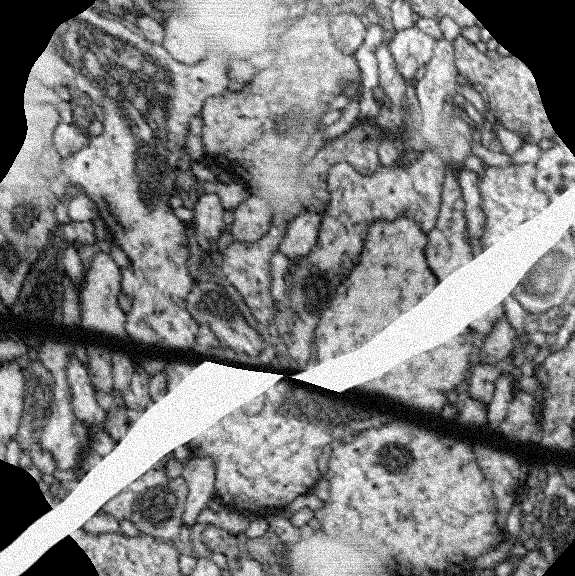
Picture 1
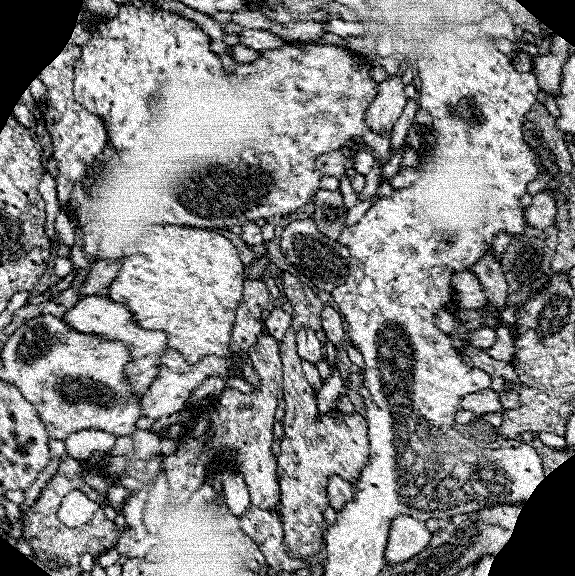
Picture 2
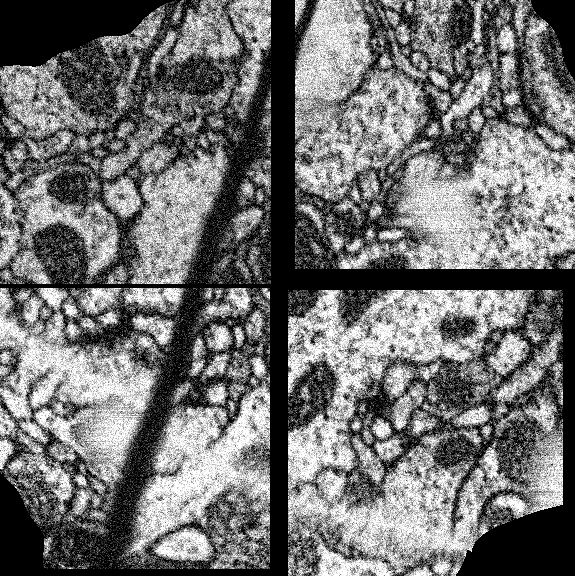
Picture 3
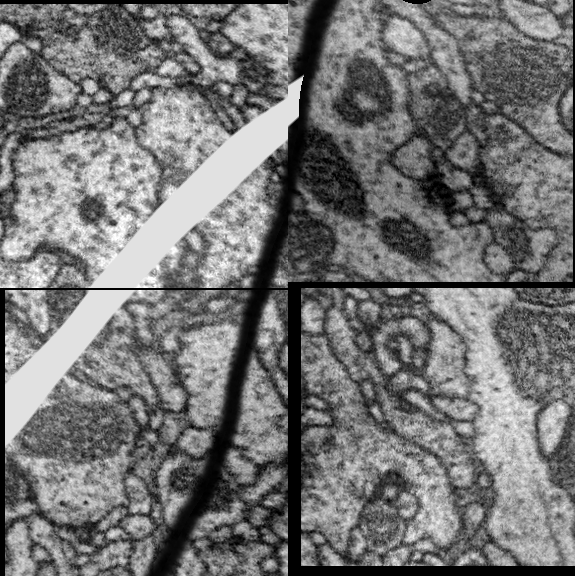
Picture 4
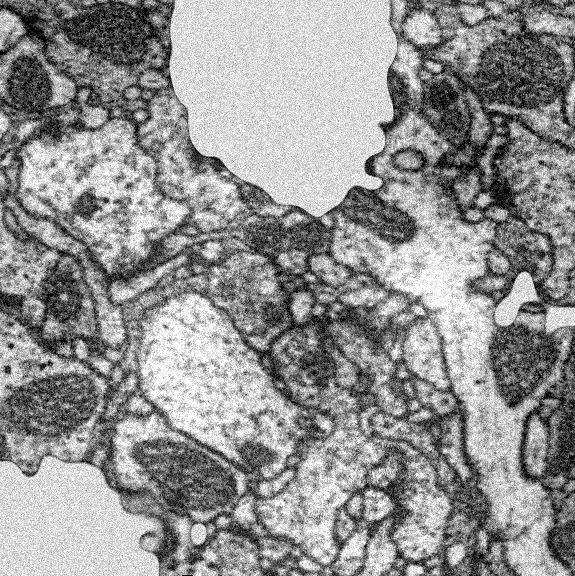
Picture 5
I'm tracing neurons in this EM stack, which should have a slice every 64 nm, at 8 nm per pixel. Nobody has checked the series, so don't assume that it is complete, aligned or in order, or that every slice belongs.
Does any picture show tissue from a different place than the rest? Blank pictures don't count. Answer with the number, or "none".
none

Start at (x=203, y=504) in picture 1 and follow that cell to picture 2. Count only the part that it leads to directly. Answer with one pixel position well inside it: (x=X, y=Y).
(x=391, y=103)

